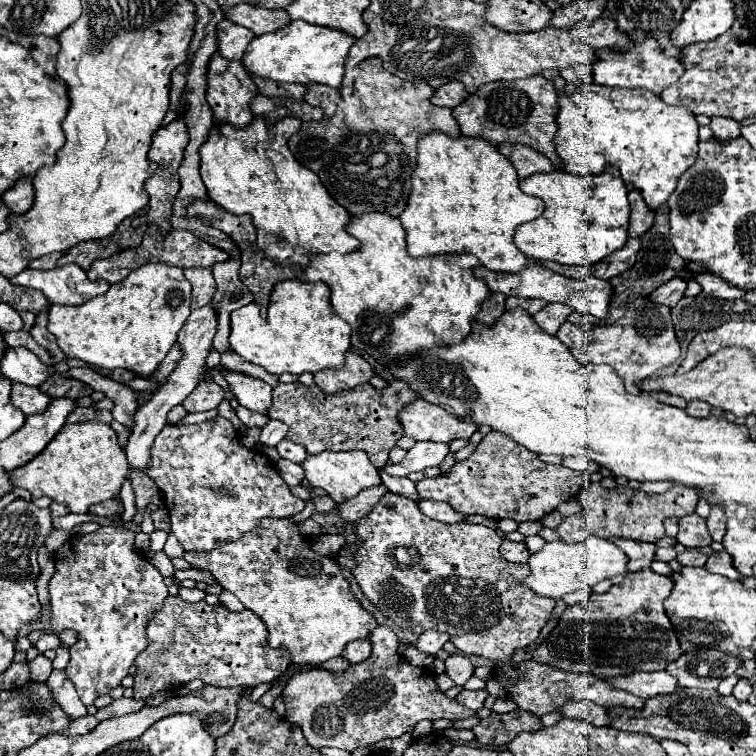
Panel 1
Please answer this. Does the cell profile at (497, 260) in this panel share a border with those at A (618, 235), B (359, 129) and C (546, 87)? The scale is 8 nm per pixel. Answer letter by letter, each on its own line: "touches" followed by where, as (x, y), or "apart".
A: touches (527, 221)
B: touches (416, 161)
C: touches (482, 139)

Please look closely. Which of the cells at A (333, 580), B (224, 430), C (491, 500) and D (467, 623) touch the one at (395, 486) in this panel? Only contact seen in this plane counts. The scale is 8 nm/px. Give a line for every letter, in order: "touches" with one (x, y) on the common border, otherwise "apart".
A: apart
B: apart
C: touches (418, 492)
D: touches (402, 495)

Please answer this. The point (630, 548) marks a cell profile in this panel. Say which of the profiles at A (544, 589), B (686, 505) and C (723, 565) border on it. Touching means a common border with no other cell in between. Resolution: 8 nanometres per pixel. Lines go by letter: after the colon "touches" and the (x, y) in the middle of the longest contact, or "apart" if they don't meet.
A: touches (621, 550)
B: touches (633, 539)
C: apart

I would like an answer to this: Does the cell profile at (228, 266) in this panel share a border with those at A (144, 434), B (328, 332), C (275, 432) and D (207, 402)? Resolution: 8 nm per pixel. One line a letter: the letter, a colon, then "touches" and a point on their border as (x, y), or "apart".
A: touches (217, 322)
B: touches (230, 325)
C: apart
D: apart

